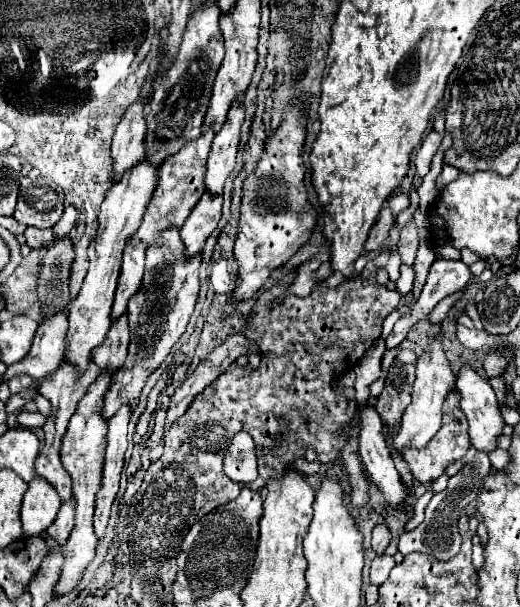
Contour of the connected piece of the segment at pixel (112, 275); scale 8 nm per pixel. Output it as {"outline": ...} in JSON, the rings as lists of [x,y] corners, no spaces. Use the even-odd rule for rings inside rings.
{"outline":[[[140,162],[136,170],[128,170],[116,186],[110,188],[108,196],[102,202],[100,214],[98,214],[98,234],[90,242],[88,256],[90,256],[90,268],[84,278],[80,294],[70,302],[68,306],[68,334],[66,334],[66,350],[64,350],[64,360],[76,368],[78,374],[84,374],[88,368],[88,360],[92,356],[92,350],[100,346],[106,338],[106,332],[112,324],[110,320],[110,310],[112,310],[112,298],[116,292],[118,276],[120,276],[120,266],[122,266],[122,252],[126,242],[134,236],[138,230],[144,210],[148,206],[148,198],[152,196],[152,190],[156,188],[156,174],[158,170],[152,170],[148,162]]]}

